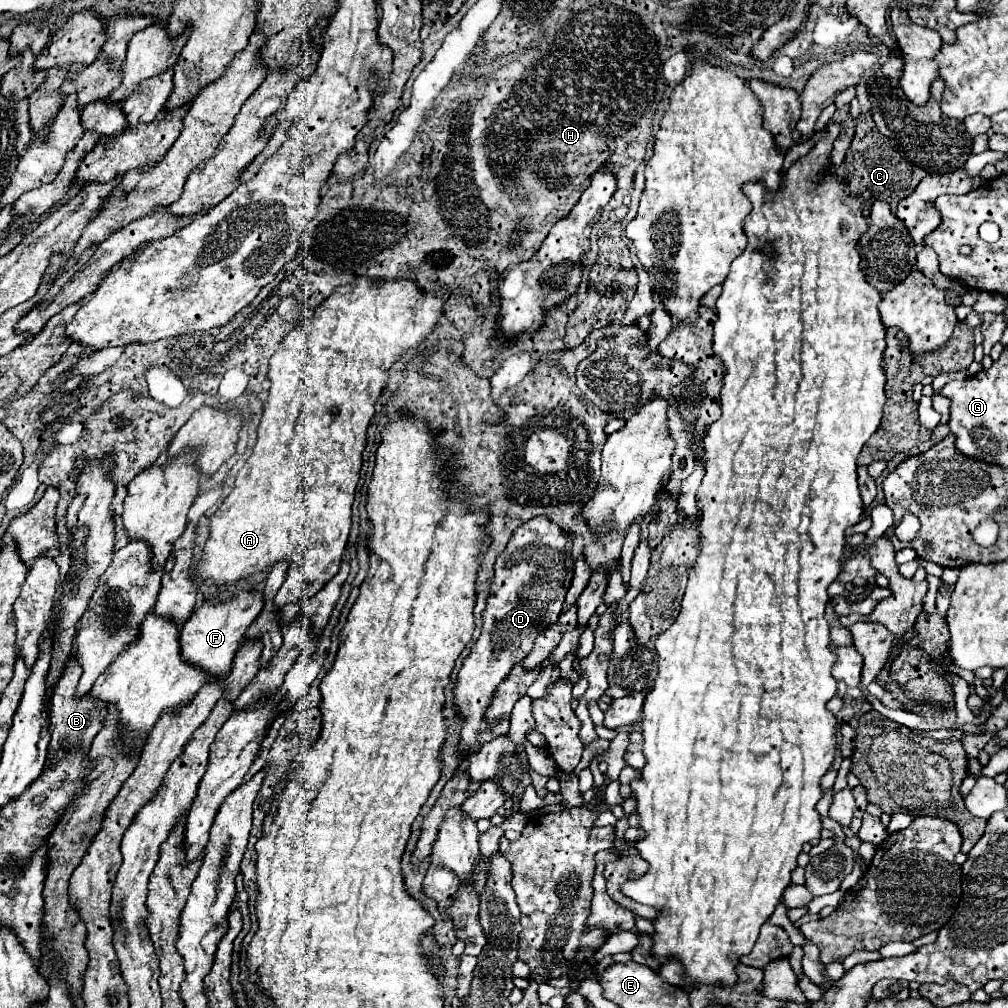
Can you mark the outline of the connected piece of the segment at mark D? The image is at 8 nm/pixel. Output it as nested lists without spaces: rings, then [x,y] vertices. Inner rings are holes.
[[[534,517],[516,529],[510,545],[496,559],[496,577],[490,587],[488,605],[482,613],[482,633],[472,645],[470,655],[464,659],[454,687],[454,703],[458,707],[456,721],[460,725],[458,755],[468,761],[478,751],[478,735],[486,727],[484,713],[490,707],[494,691],[508,677],[512,667],[526,659],[538,635],[542,635],[554,621],[564,605],[574,567],[570,559],[570,541],[564,531],[548,517]]]

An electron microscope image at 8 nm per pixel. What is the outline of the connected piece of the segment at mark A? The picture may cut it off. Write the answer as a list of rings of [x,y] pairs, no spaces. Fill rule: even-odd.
[[[406,277],[406,279],[398,279],[394,283],[386,283],[386,285],[374,285],[374,283],[366,283],[366,279],[358,279],[354,281],[354,285],[346,285],[346,287],[338,287],[318,309],[316,315],[312,319],[304,319],[300,321],[300,325],[296,325],[278,345],[276,353],[270,357],[270,367],[268,367],[268,381],[270,381],[270,389],[268,389],[268,399],[264,403],[264,411],[262,411],[262,419],[258,425],[258,441],[252,449],[250,459],[244,463],[244,467],[238,471],[236,477],[236,485],[232,489],[232,493],[222,501],[222,505],[210,515],[210,537],[204,545],[202,551],[202,559],[196,567],[196,581],[210,581],[214,585],[234,585],[240,579],[248,579],[260,571],[270,569],[272,565],[276,565],[278,561],[288,561],[288,575],[284,585],[278,591],[278,601],[276,601],[276,611],[282,611],[284,605],[288,603],[296,603],[300,599],[309,599],[314,596],[340,569],[342,563],[342,555],[346,549],[346,541],[348,541],[348,533],[350,533],[350,509],[354,503],[354,493],[356,493],[356,485],[360,479],[360,467],[362,467],[362,451],[366,447],[366,429],[376,413],[376,403],[386,387],[386,381],[390,379],[390,369],[396,361],[400,361],[400,357],[408,351],[418,347],[430,333],[434,333],[434,327],[438,323],[438,317],[442,315],[442,301],[434,295],[428,295],[424,291],[420,291],[414,285],[414,277]]]

